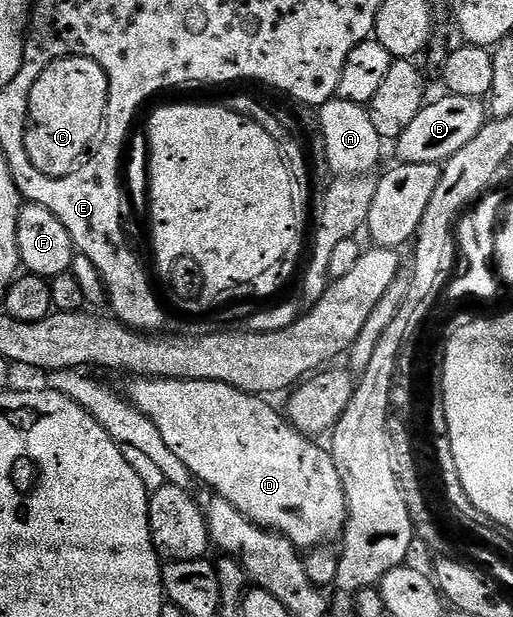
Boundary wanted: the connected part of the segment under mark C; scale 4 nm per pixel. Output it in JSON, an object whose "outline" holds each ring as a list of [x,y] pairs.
{"outline":[[[82,55],[58,60],[39,75],[28,99],[29,153],[38,169],[61,175],[69,165],[82,160],[104,128],[108,81],[104,69]]]}

